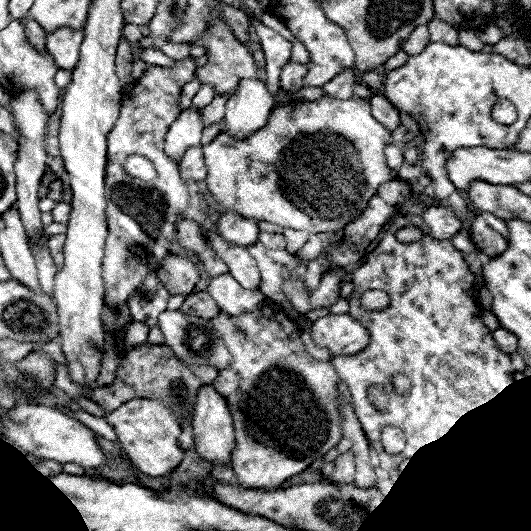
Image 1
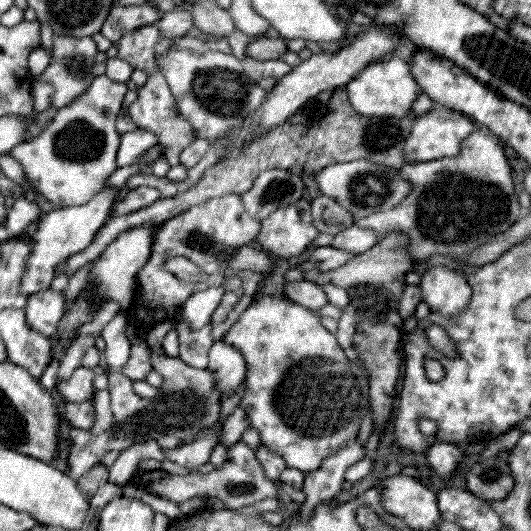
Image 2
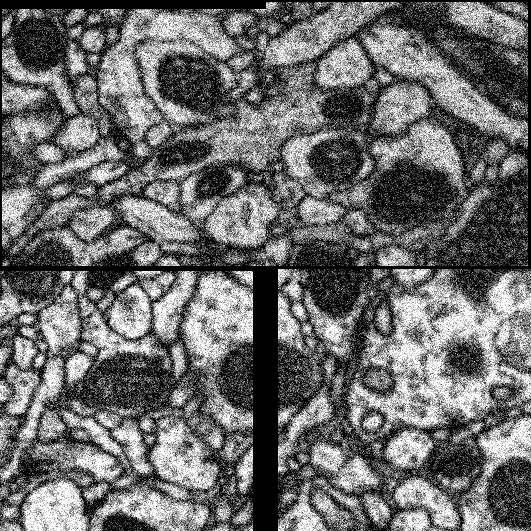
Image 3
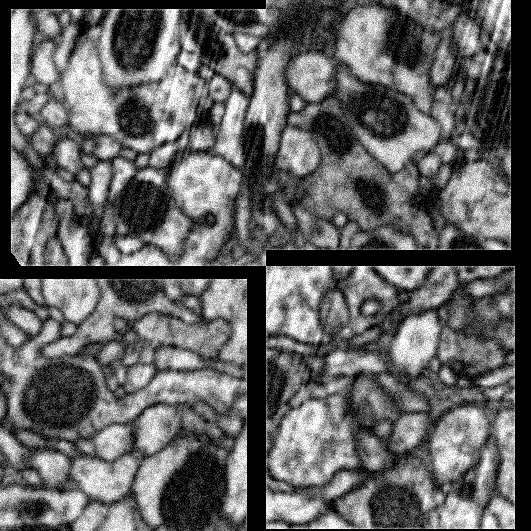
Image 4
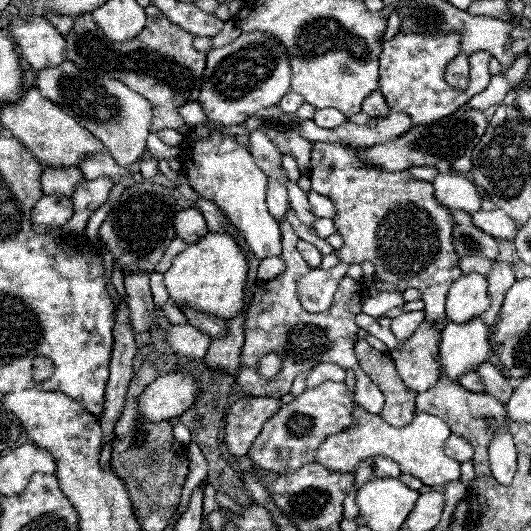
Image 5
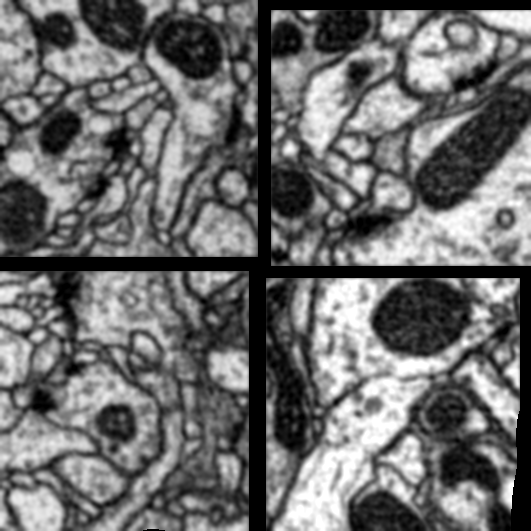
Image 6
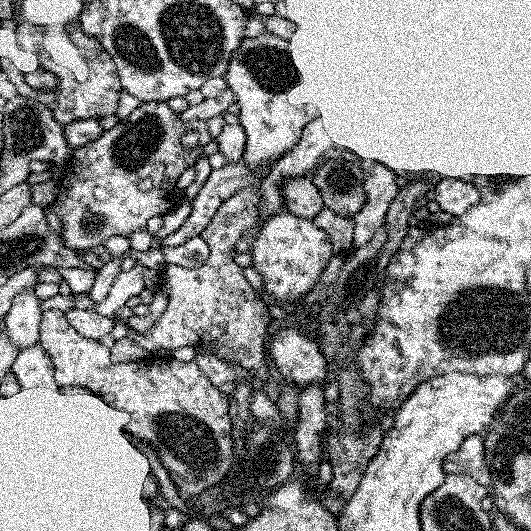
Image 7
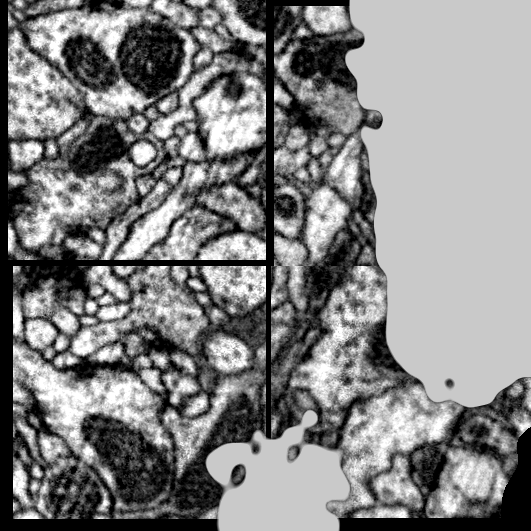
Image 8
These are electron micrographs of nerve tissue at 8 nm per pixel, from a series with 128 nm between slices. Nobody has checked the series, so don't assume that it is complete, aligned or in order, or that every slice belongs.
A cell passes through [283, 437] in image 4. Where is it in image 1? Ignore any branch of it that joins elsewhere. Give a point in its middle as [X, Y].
[316, 166]

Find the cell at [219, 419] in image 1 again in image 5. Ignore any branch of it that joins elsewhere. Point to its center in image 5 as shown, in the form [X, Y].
[42, 47]

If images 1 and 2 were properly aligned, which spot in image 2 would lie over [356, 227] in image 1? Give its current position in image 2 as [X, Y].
[380, 386]

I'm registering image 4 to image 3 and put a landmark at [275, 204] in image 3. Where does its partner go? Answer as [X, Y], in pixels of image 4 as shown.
[458, 166]

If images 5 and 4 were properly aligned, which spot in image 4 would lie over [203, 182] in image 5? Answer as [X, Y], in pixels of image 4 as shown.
[474, 189]

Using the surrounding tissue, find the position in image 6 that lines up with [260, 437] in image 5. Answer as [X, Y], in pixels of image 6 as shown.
[163, 424]

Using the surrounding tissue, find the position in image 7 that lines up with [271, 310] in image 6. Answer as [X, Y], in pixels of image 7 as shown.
[344, 308]

